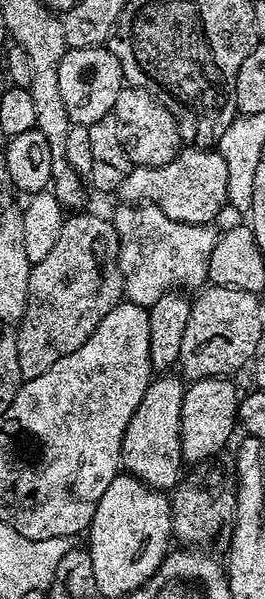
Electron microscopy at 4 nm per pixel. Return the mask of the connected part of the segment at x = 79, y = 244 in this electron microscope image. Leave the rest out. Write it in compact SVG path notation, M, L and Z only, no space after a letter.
M73 211L66 216L59 227L59 239L55 247L47 251L47 256L32 262L27 283L27 307L16 326L17 346L19 347L19 371L25 381L35 379L48 371L63 355L79 351L87 339L99 327L103 315L121 304L125 297L121 269L113 271L113 259L119 261L119 235L113 230L112 220L96 217L90 211Z

